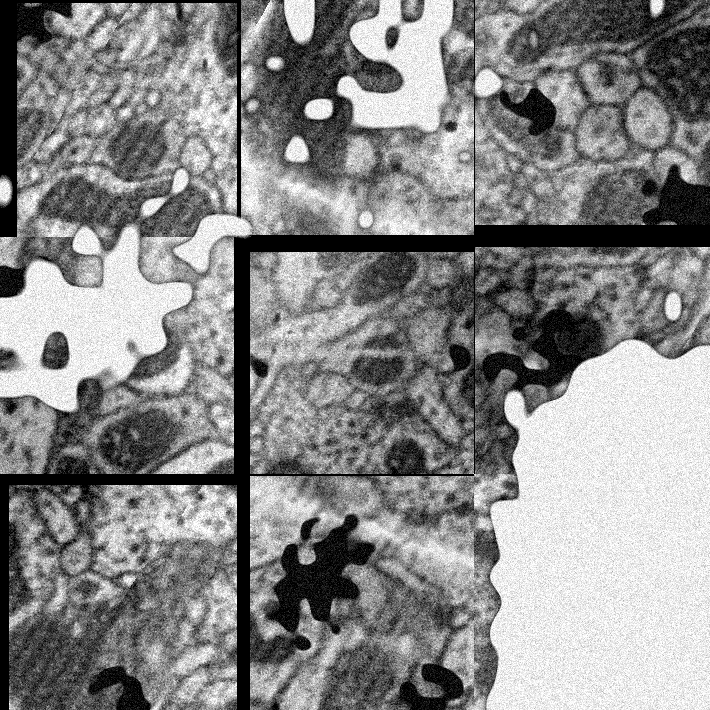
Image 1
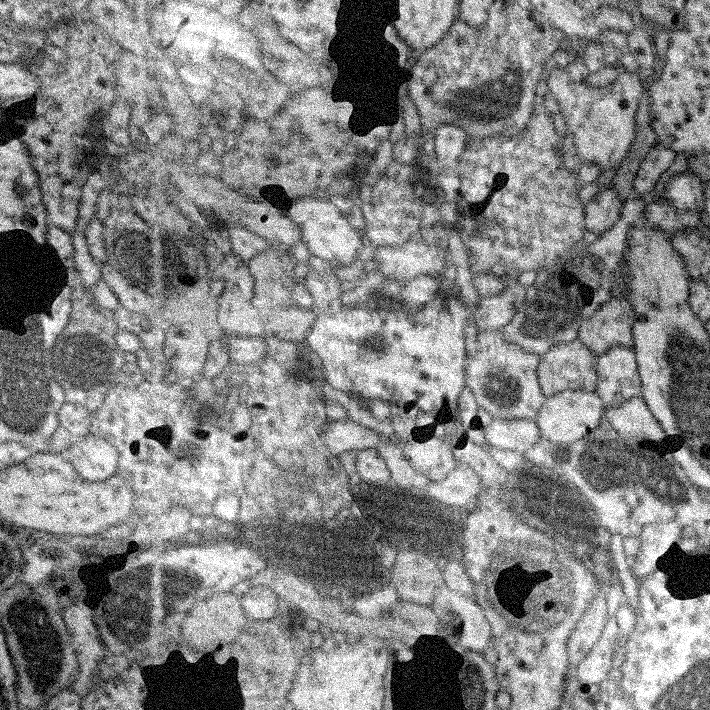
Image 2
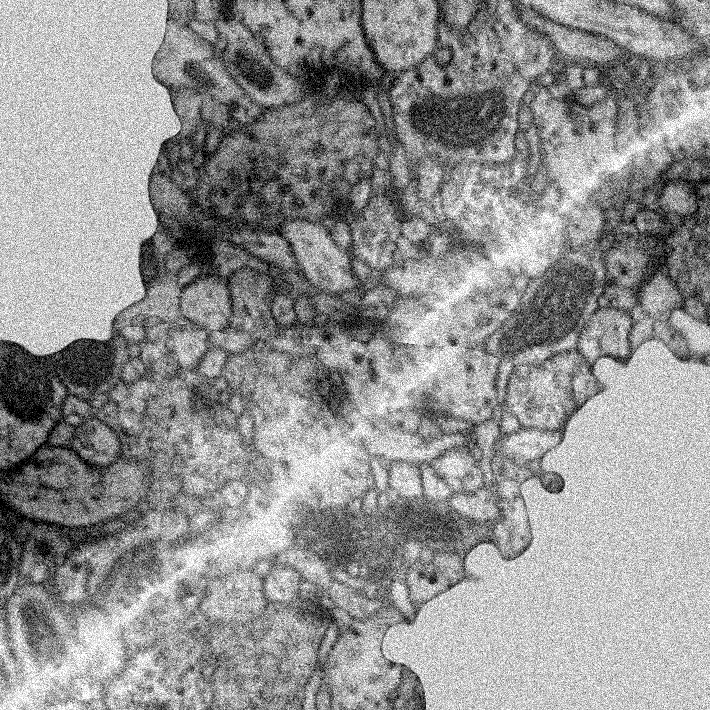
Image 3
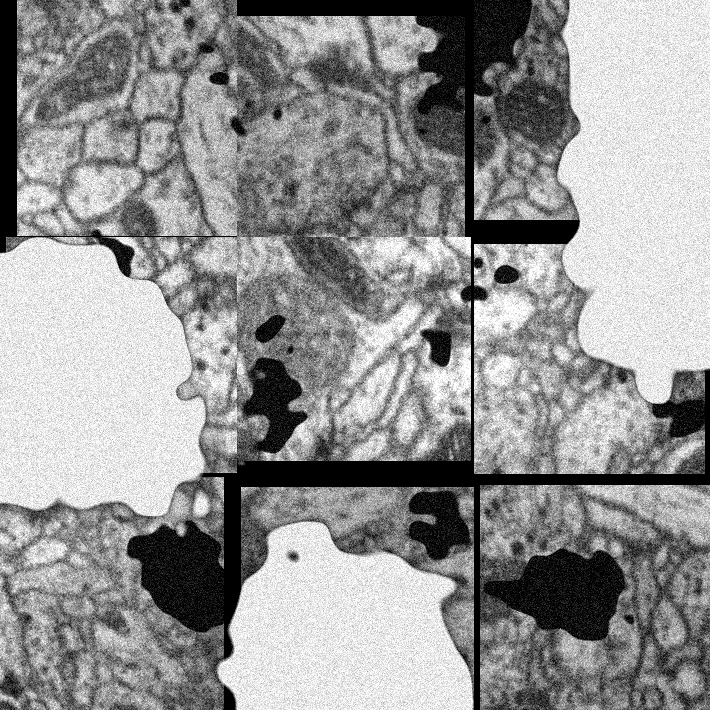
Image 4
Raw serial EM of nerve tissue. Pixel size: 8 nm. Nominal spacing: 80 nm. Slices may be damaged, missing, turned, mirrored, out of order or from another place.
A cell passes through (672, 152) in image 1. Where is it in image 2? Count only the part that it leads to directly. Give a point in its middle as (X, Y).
(521, 436)

